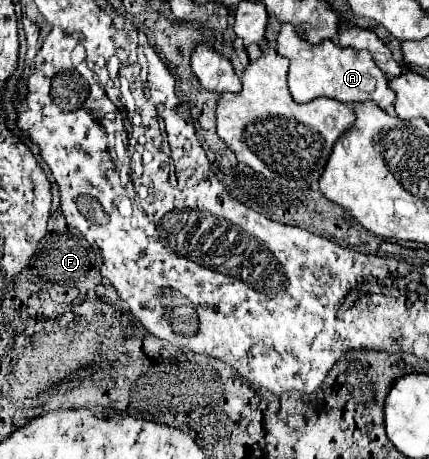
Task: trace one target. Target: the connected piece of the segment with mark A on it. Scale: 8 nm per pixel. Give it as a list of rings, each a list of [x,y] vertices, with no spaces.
[[[281,24],[277,36],[277,52],[291,62],[289,90],[295,102],[309,102],[317,96],[327,96],[345,104],[371,100],[383,110],[395,102],[395,92],[387,86],[387,76],[377,68],[367,50],[355,52],[353,48],[341,48],[333,40],[323,40],[323,44],[309,44],[293,24]]]

